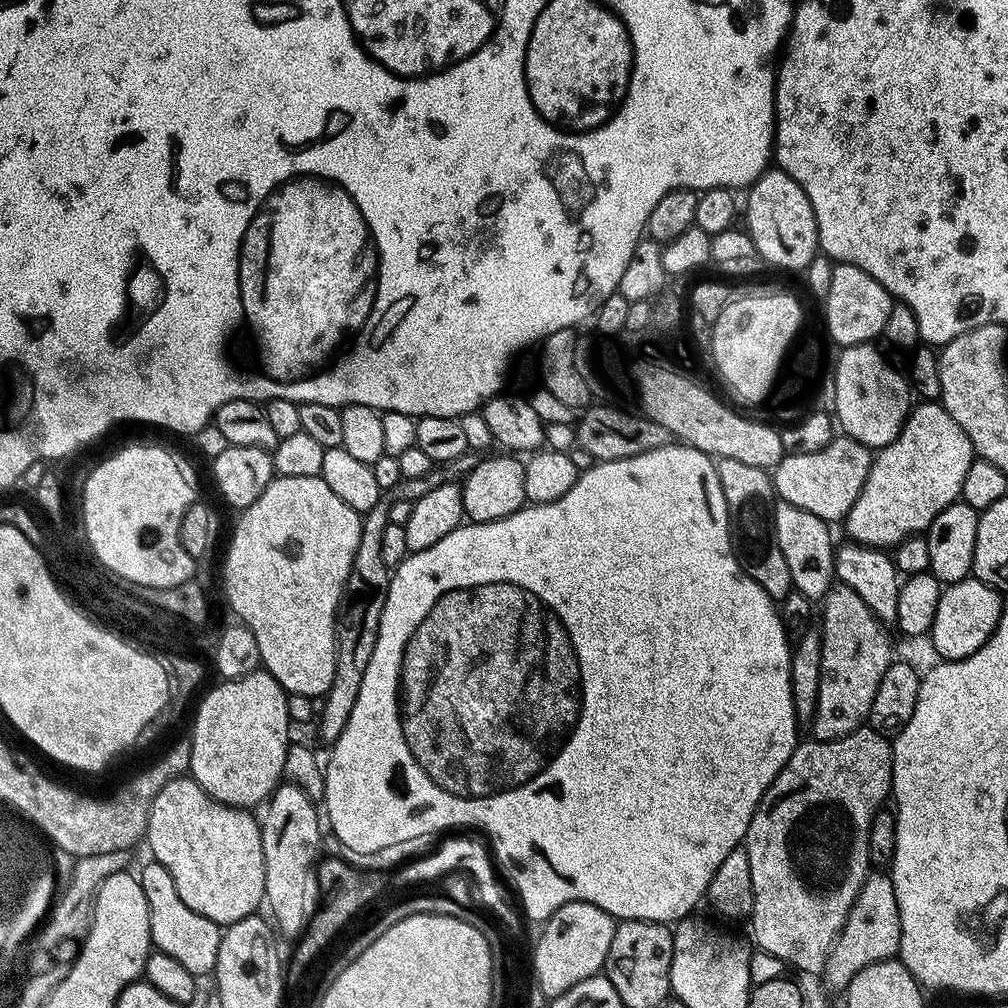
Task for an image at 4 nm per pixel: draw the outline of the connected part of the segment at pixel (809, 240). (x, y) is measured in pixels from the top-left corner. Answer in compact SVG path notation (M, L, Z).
M779 166L769 167L747 189L748 195L748 225L746 231L751 236L758 250L761 261L765 265L773 264L776 268L799 268L804 270L818 253L820 235L816 229L814 206L810 206L810 198L806 198L806 190L790 174L786 174Z

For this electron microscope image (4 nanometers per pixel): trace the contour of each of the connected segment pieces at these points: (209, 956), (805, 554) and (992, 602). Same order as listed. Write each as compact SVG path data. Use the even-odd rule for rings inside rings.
M148 862L138 879L148 903L150 916L150 934L155 951L164 952L175 962L180 962L196 978L215 973L218 962L218 946L222 935L221 925L210 922L210 918L202 918L182 898L178 898L178 890L174 886L174 878L166 870L166 866Z
M780 502L777 505L771 527L774 529L778 550L782 550L786 566L790 566L792 587L811 602L823 601L836 574L836 554L832 536L828 533L829 525L822 518L793 504Z
M969 578L957 584L947 585L940 593L938 614L934 616L931 636L944 660L964 660L991 639L1000 624L1000 616L1006 611L1001 593L989 584Z

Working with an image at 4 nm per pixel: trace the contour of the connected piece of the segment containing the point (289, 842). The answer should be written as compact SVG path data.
M291 782L277 784L263 809L260 837L264 855L264 895L266 904L272 907L271 919L281 937L303 937L322 903L320 877L316 868L322 845L317 809L304 789Z

